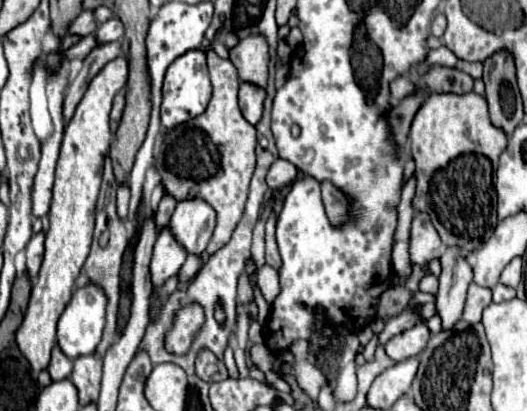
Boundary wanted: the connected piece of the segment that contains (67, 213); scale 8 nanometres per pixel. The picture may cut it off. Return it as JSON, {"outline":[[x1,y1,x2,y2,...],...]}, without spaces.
{"outline":[[120,55,112,59,90,81,84,97,80,99,72,115,72,121,68,121,64,131,64,141,56,167,54,197,48,213,48,229,44,239,46,245,44,261,40,267,40,275,36,277,30,291,28,311,16,333,16,343,22,355,30,361,34,373,40,373,50,363,50,351,56,345,56,321,72,297,74,281,80,275,80,269,90,251,96,199,102,183,102,167,112,137,108,117,114,95,126,85,126,81,128,81,128,61,124,61,124,57]]}

